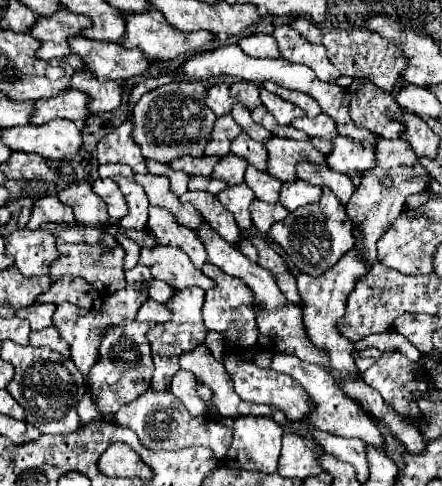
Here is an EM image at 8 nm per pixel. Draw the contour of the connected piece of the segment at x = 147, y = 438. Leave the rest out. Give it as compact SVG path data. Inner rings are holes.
M148 389L142 397L134 399L130 405L124 405L116 413L116 421L118 425L132 429L138 435L140 443L148 449L184 449L202 445L212 449L216 461L222 461L230 447L230 429L222 429L222 425L214 423L208 415L192 417L170 391L154 393L152 389Z

